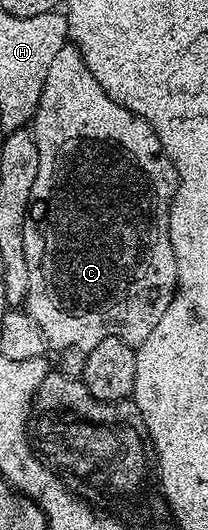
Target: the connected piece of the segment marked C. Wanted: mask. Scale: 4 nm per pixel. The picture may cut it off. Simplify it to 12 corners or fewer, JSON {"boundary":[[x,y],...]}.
{"boundary":[[50,63],[24,221],[56,350],[139,344],[176,297],[154,128]]}

